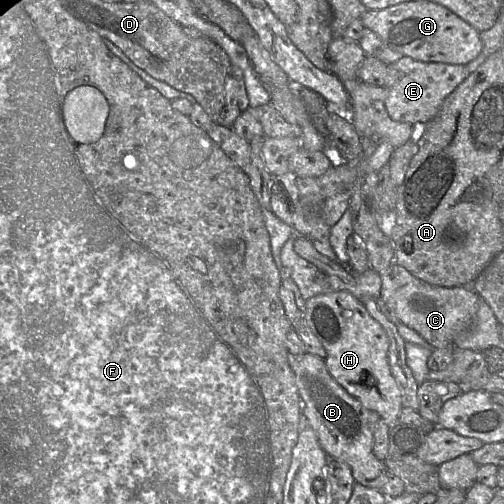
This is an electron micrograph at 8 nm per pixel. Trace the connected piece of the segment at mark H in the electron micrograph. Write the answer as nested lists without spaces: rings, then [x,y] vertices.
[[[348,291],[315,295],[305,301],[305,323],[323,345],[325,364],[334,380],[365,408],[378,413],[389,428],[394,427],[403,406],[389,366],[389,339],[362,301]]]

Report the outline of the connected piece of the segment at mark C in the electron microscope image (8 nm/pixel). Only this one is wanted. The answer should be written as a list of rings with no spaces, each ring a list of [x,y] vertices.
[[[395,262],[379,274],[380,298],[391,314],[415,330],[432,348],[453,347],[454,338],[472,322],[478,310],[480,297],[473,288],[430,285]]]

